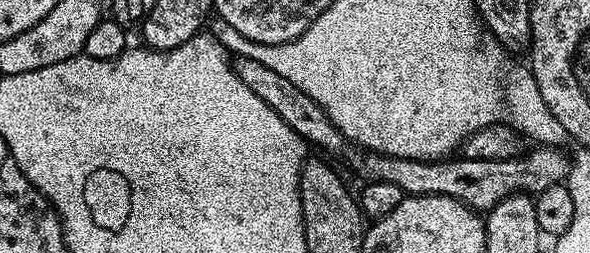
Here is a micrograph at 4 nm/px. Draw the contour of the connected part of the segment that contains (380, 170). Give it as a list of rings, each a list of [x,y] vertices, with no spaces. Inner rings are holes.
[[[237,57],[235,71],[263,103],[267,103],[291,127],[291,131],[298,133],[310,146],[322,149],[325,153],[334,153],[337,157],[345,157],[345,161],[361,176],[362,182],[378,181],[379,183],[395,183],[402,194],[418,197],[419,195],[443,195],[456,201],[462,201],[468,209],[488,211],[494,209],[503,199],[516,193],[536,195],[547,191],[547,187],[555,187],[565,183],[568,179],[571,157],[564,148],[552,145],[543,145],[534,148],[530,157],[522,156],[520,159],[512,157],[506,161],[495,159],[467,159],[458,156],[454,159],[440,161],[420,161],[419,159],[403,159],[376,153],[370,149],[362,149],[342,135],[339,127],[327,119],[327,111],[311,99],[311,95],[299,91],[288,79],[283,79],[271,71],[271,67],[263,67],[263,63],[255,63],[255,59]],[[566,152],[566,153],[565,153]],[[522,160],[522,161],[521,161]]]

